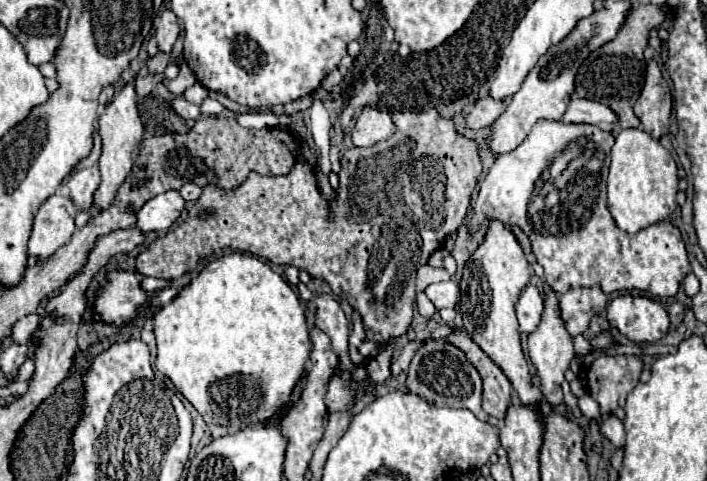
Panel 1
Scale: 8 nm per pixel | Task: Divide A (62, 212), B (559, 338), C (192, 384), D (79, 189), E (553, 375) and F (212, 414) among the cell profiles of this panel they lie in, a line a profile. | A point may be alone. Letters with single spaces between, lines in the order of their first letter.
A
B E
C F
D

